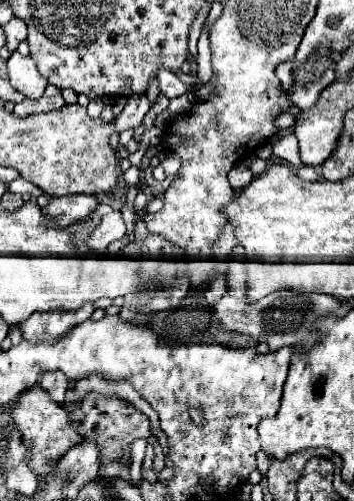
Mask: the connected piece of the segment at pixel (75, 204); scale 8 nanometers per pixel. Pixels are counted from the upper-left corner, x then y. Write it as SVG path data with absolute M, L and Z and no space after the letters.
M71 194L65 198L53 198L47 208L43 208L49 216L59 216L61 224L69 224L73 220L85 220L89 218L95 208L99 206L97 196L89 194Z

